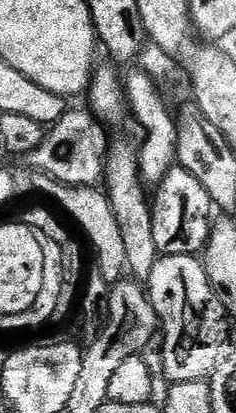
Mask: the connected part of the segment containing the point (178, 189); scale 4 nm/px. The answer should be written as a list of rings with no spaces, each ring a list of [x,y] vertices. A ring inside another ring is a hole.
[[[174,166],[164,175],[162,182],[155,185],[150,211],[154,222],[154,246],[158,246],[161,256],[196,256],[203,253],[212,233],[214,205],[202,182],[198,182],[190,170]]]

